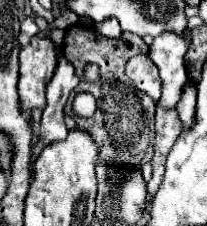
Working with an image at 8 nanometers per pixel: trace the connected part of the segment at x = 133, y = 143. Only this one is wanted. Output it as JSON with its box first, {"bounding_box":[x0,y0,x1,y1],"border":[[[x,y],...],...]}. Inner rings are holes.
{"bounding_box":[65,25,155,169],"border":[[[73,25],[65,33],[65,57],[75,65],[77,75],[81,83],[71,91],[67,99],[67,113],[75,119],[79,129],[85,129],[93,141],[99,145],[99,161],[105,165],[121,167],[121,169],[141,169],[141,165],[149,163],[153,157],[153,113],[155,105],[135,89],[135,85],[125,75],[125,63],[129,57],[147,53],[149,47],[143,43],[141,37],[133,33],[123,33],[121,39],[107,39],[101,33],[97,33],[93,27],[87,25]],[[87,63],[93,63],[99,67],[99,81],[87,83],[83,77],[83,71]],[[79,93],[91,93],[97,99],[97,111],[93,117],[79,117],[73,113],[73,99]]]}

